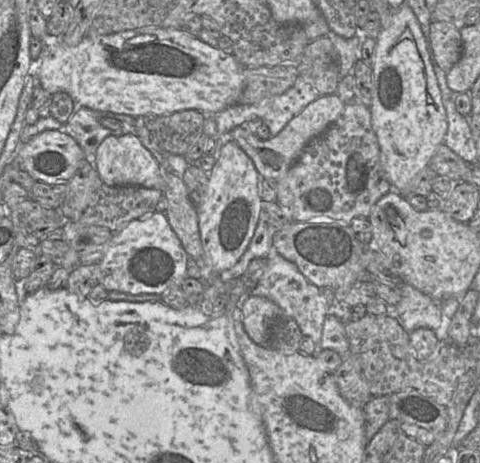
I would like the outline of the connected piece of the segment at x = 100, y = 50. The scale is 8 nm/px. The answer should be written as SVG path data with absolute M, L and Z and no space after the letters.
M148 26L126 30L96 38L86 36L76 46L66 45L62 37L46 34L41 38L42 49L37 59L32 59L29 75L36 78L51 95L67 93L77 106L98 112L163 116L194 109L212 115L238 103L245 88L245 67L233 54L212 47L182 28Z

